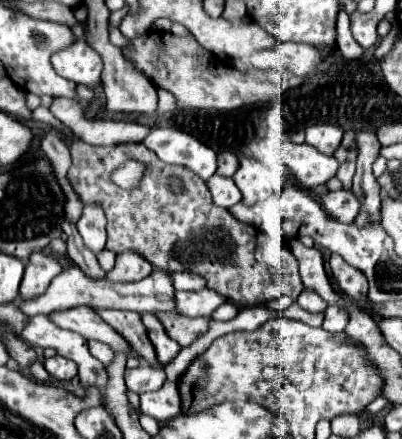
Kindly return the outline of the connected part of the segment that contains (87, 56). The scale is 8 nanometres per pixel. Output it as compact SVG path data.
M76 40L72 46L56 52L52 56L52 66L60 76L76 84L84 84L88 88L100 86L102 58L88 48L84 40Z

